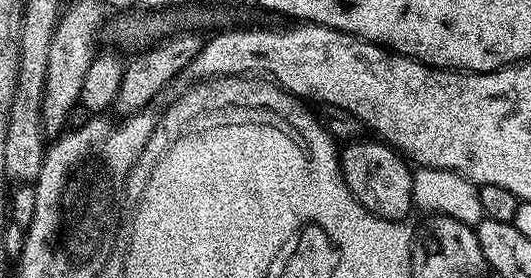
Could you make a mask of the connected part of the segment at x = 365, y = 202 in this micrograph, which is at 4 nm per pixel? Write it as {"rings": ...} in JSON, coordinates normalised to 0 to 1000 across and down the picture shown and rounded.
{"rings":[[[695,496],[653,511],[642,532],[640,568],[648,651],[670,709],[670,723],[678,723],[678,737],[685,752],[710,763],[721,788],[763,791],[765,770],[776,759],[778,626],[774,590],[740,529]]]}

